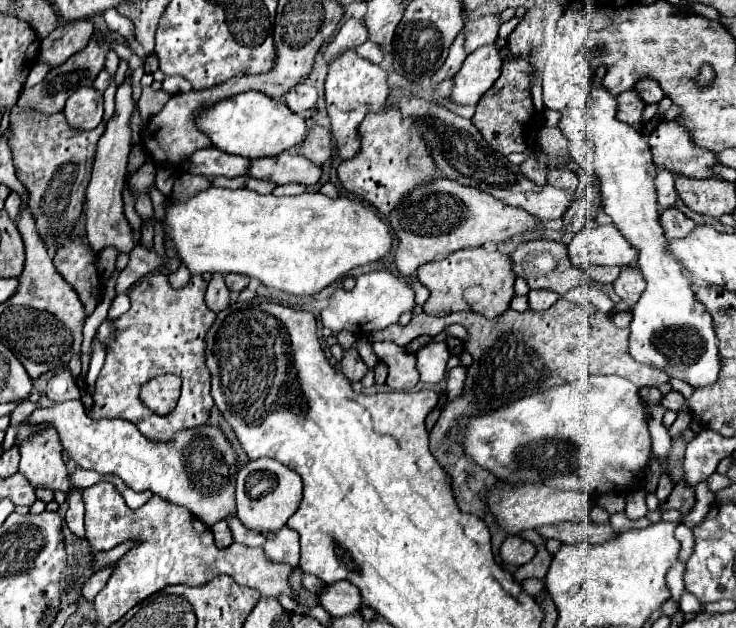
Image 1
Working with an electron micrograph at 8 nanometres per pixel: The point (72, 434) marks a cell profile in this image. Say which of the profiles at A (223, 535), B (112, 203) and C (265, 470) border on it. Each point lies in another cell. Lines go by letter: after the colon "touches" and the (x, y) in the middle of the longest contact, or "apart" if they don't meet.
A: touches (219, 520)
B: apart
C: touches (235, 491)

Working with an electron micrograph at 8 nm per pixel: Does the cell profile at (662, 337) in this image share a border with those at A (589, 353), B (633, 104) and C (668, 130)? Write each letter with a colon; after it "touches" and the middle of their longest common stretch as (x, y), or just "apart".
A: touches (642, 362)
B: touches (617, 117)
C: touches (650, 152)

